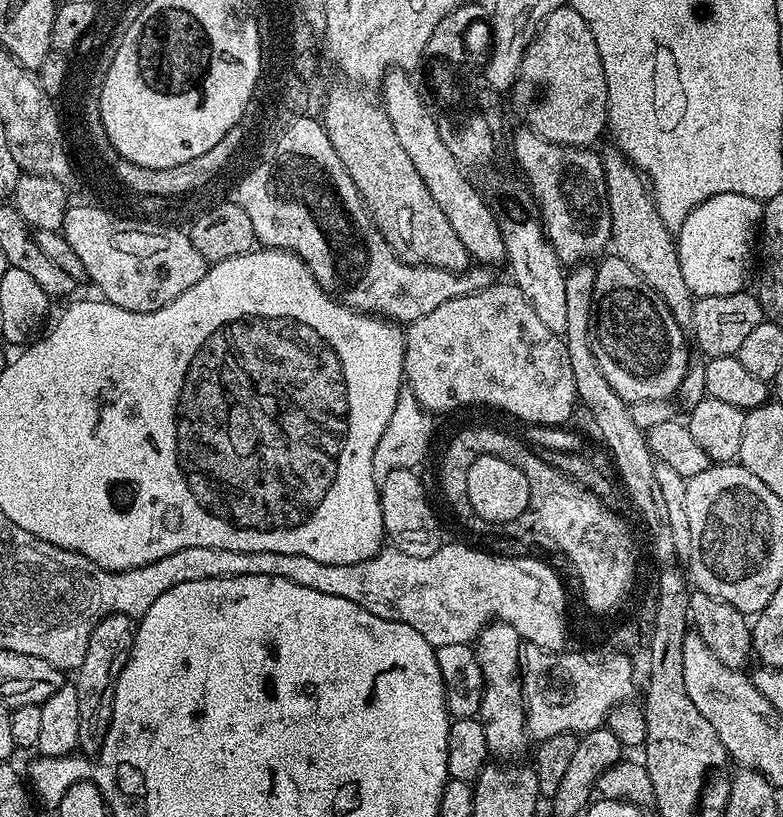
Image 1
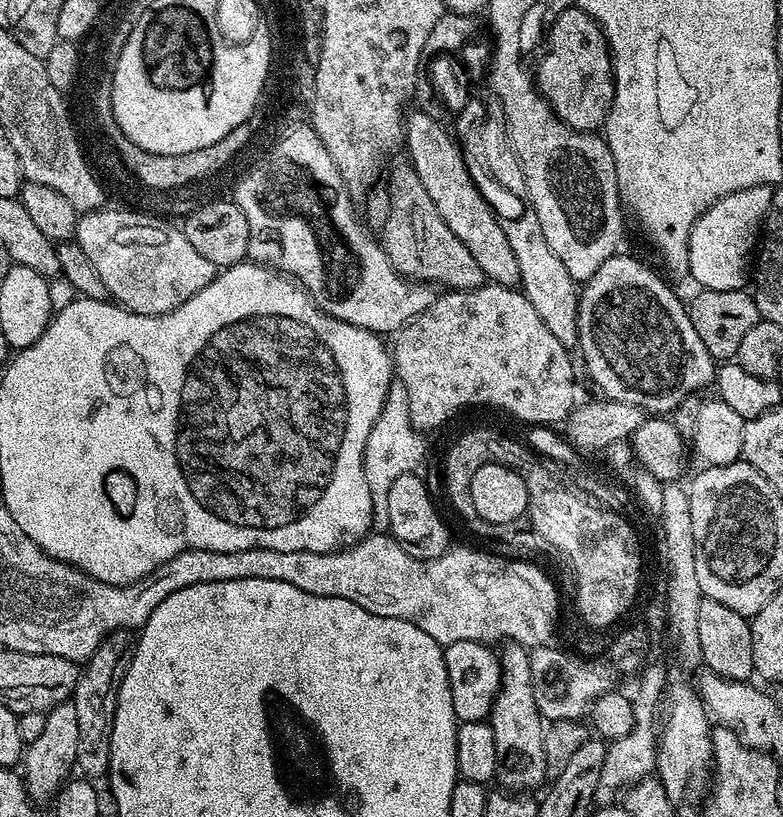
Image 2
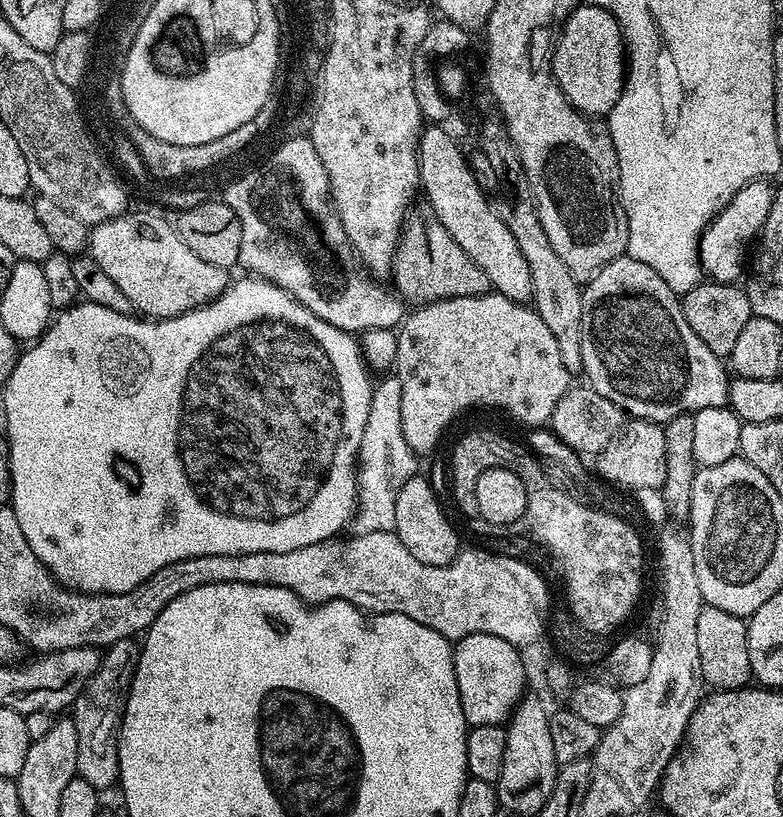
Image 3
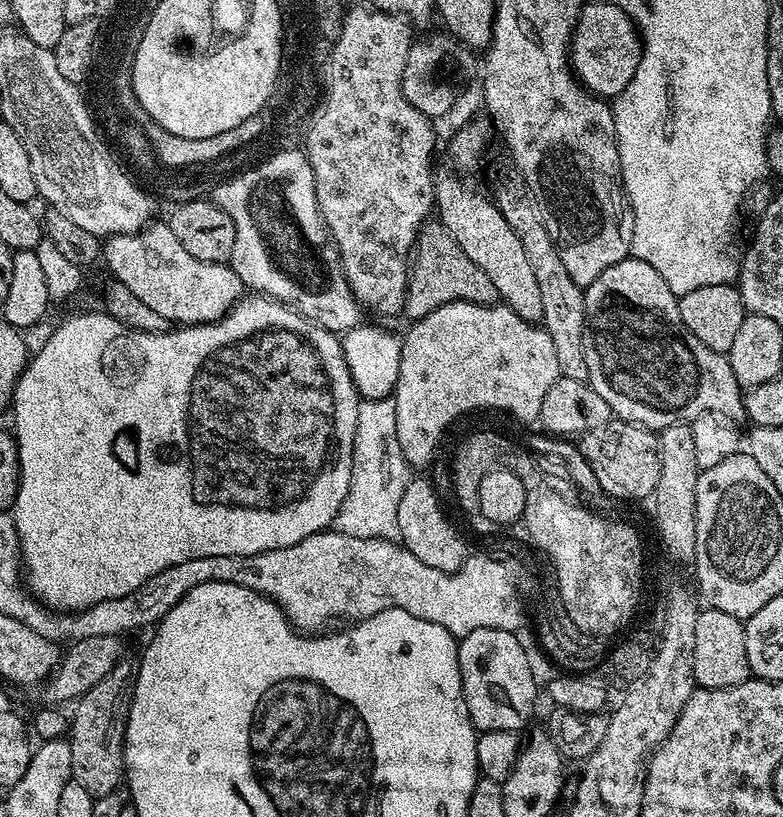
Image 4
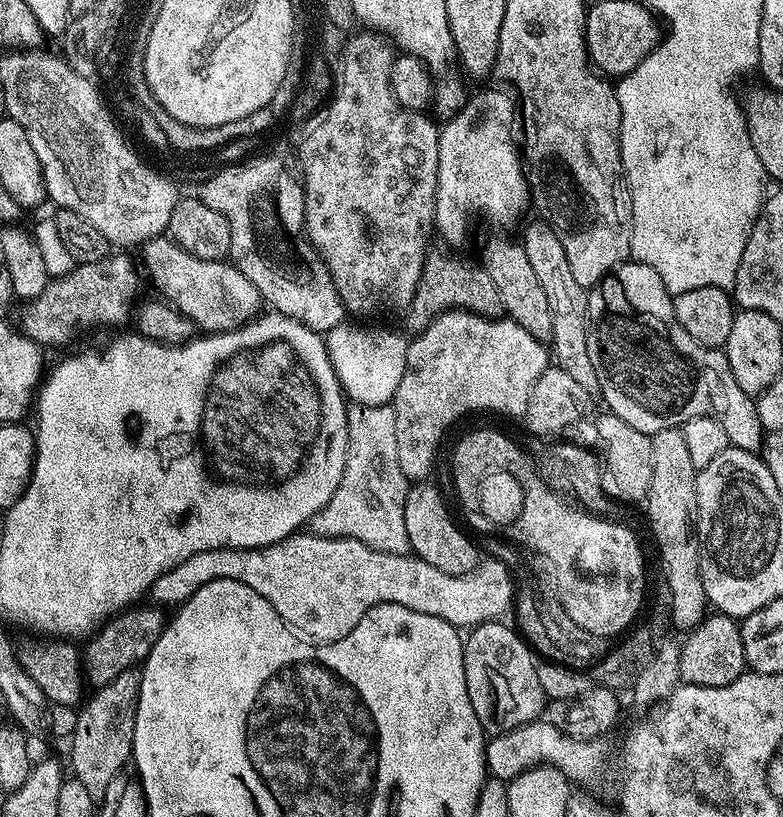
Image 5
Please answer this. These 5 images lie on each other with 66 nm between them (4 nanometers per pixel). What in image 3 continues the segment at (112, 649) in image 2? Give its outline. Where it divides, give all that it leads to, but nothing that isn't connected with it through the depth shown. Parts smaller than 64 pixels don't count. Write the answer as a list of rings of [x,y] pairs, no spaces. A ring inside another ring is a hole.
[[[135,639],[119,640],[107,645],[100,657],[100,668],[92,675],[90,682],[86,682],[74,705],[78,740],[76,771],[97,790],[104,790],[111,784],[113,787],[120,775],[120,719],[124,717],[124,702],[128,698],[128,688],[140,661],[140,649],[141,645]]]

